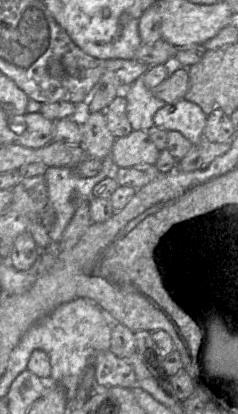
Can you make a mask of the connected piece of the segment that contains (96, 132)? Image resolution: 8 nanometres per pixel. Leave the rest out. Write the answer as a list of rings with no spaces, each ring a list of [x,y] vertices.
[[[104,112],[89,113],[82,124],[83,139],[80,146],[88,157],[103,159],[112,150],[116,137],[107,127]]]

